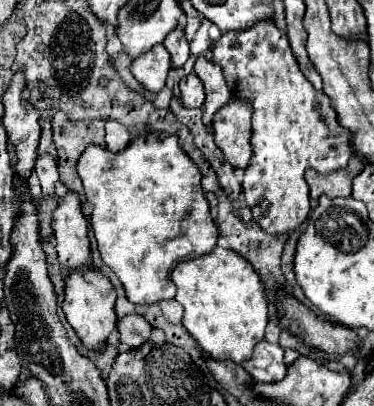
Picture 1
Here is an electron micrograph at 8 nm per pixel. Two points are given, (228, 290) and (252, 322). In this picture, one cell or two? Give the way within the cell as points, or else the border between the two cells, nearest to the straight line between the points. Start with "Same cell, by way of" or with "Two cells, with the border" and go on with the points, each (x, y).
Same cell, by way of (242, 306)

